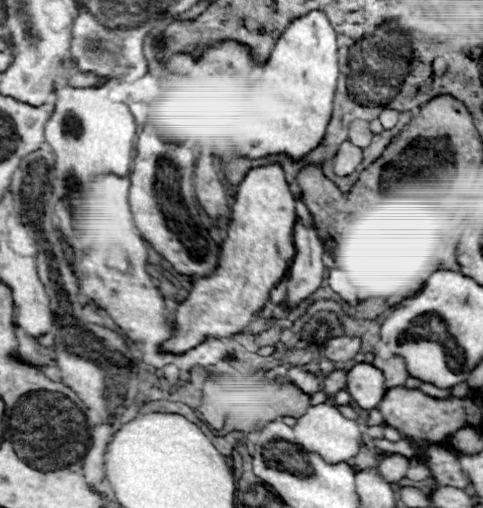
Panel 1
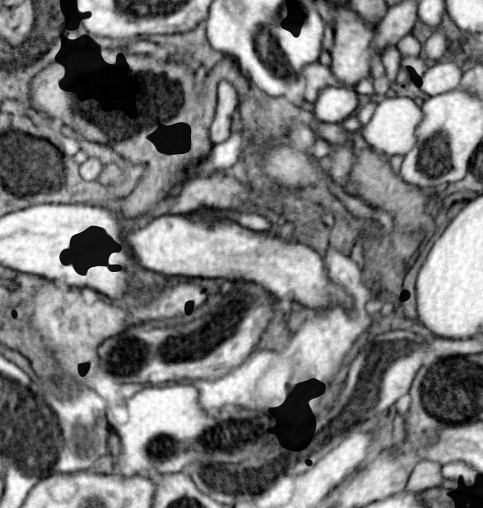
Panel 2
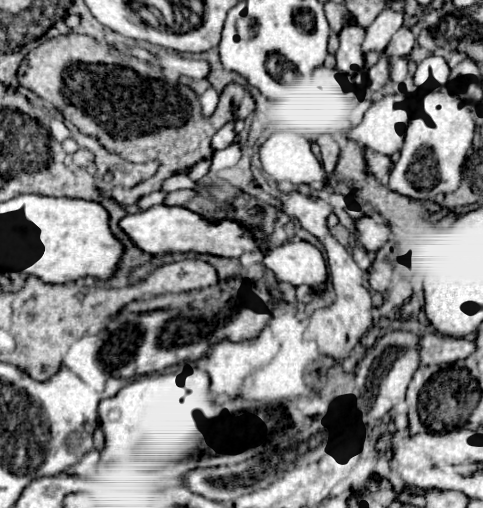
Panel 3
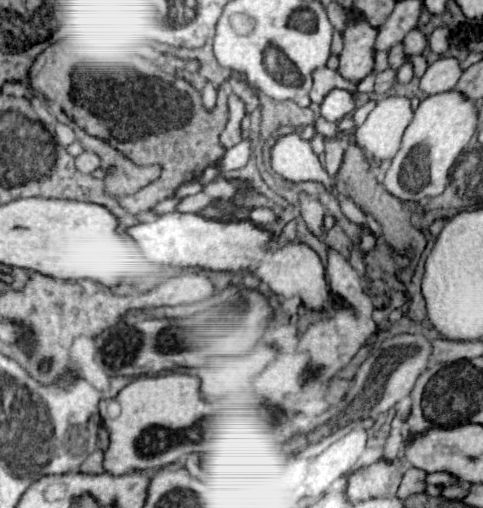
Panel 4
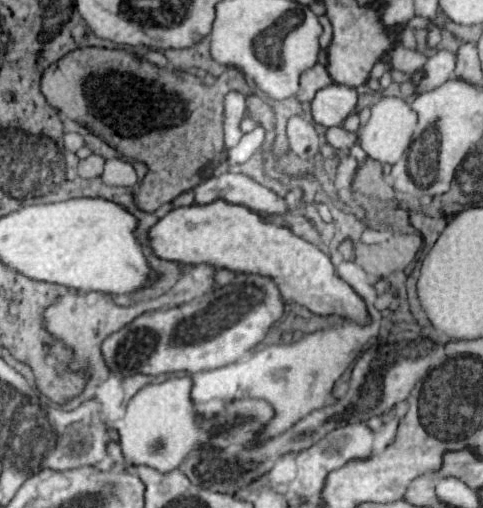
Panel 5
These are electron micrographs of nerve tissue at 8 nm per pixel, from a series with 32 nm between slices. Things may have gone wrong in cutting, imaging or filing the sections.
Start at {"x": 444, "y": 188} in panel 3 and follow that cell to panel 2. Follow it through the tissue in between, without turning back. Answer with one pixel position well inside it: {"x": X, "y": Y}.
{"x": 457, "y": 120}

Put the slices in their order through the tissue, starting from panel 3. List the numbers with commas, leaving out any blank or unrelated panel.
3, 4, 2, 1, 5

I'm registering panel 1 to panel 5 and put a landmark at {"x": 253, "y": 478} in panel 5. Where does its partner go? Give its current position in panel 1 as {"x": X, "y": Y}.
{"x": 22, "y": 212}

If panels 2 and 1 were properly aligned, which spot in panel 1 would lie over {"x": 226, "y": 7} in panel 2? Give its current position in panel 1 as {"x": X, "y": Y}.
{"x": 465, "y": 295}

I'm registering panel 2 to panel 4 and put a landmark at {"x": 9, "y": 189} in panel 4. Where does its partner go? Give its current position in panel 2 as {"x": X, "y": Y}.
{"x": 22, "y": 196}

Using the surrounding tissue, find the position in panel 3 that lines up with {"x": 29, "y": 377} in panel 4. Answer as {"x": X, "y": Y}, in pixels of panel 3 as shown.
{"x": 27, "y": 381}

